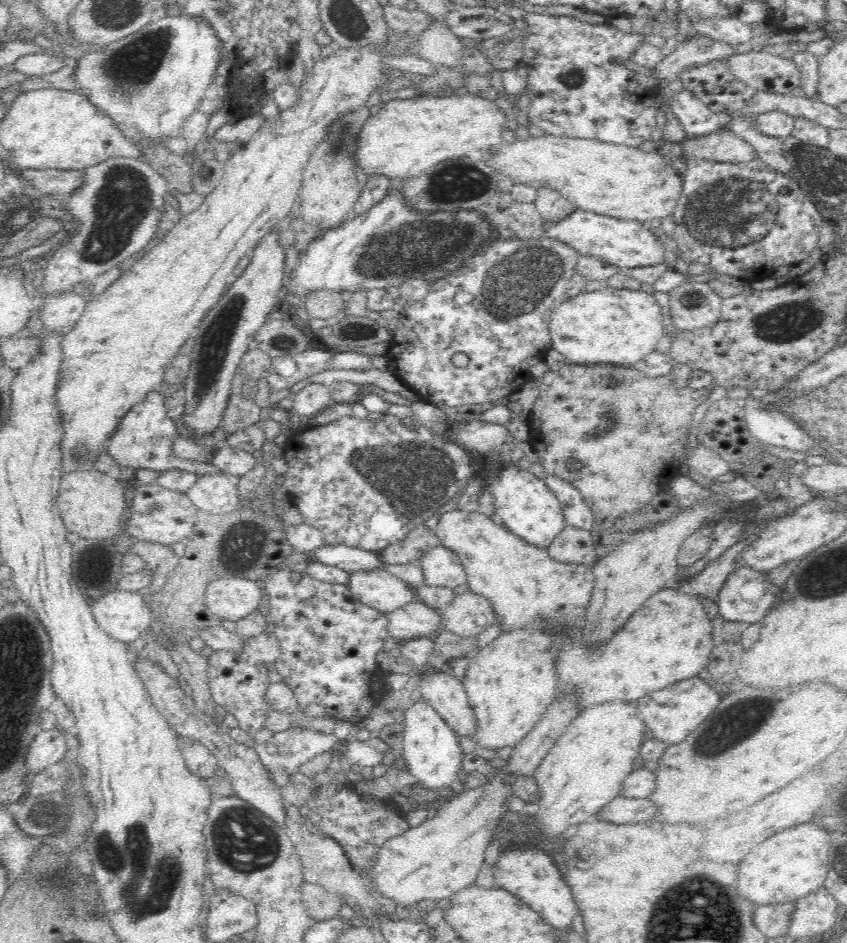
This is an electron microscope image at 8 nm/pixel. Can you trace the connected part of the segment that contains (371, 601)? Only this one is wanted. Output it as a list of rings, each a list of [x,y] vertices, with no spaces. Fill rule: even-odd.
[[[384,569],[352,572],[347,585],[360,602],[384,614],[416,600],[411,586]]]

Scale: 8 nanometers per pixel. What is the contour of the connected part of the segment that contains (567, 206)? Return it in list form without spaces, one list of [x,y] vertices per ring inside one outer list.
[[[540,187],[534,204],[544,222],[552,224],[568,218],[576,209],[562,193],[552,187]]]

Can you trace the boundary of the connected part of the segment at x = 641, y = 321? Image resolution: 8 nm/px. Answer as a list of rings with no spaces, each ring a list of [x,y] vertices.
[[[590,288],[580,295],[565,300],[549,319],[552,346],[566,357],[567,364],[591,365],[598,363],[630,366],[650,352],[669,329],[666,310],[656,304],[654,293],[611,288]]]

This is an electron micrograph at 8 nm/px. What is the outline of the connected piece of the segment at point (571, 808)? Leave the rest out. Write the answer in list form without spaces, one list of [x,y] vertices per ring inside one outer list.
[[[604,702],[594,708],[584,708],[578,718],[570,722],[564,734],[556,740],[550,754],[534,774],[538,792],[542,794],[534,822],[524,828],[542,830],[548,836],[562,834],[568,826],[588,822],[621,790],[624,778],[637,768],[640,746],[644,742],[646,724],[638,716],[634,702]]]

